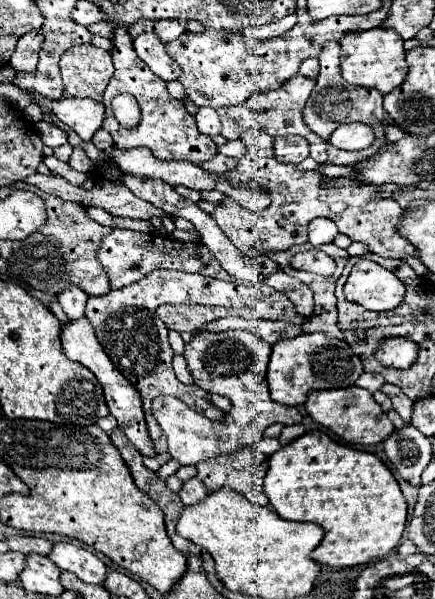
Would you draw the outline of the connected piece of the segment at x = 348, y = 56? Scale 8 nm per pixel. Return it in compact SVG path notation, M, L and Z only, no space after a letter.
M374 28L374 30L354 34L354 36L344 36L340 40L340 46L342 46L340 68L342 68L344 80L354 86L376 88L382 94L392 92L408 76L408 66L404 60L402 42L404 40L400 38L400 34L396 34L394 30L384 30L384 28Z

